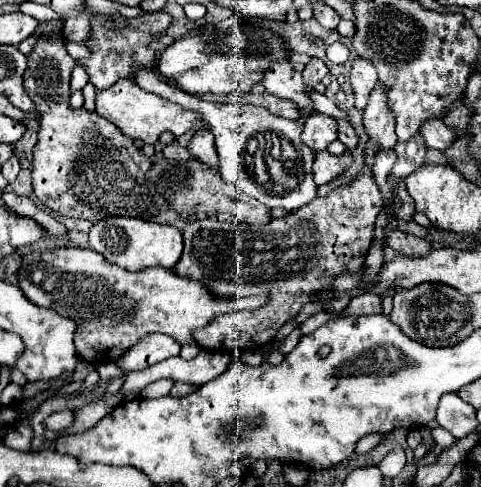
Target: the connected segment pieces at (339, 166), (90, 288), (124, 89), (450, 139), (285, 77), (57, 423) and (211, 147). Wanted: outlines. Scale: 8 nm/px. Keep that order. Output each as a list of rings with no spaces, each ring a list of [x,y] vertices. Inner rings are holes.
[[[317,151],[313,161],[313,181],[317,185],[329,183],[337,175],[341,175],[351,165],[351,153],[345,151],[343,155],[331,155],[329,151]]]
[[[57,247],[57,249],[43,249],[43,251],[27,253],[19,261],[17,279],[19,279],[19,289],[31,303],[53,309],[61,313],[63,317],[71,317],[73,321],[77,321],[79,325],[75,333],[77,355],[91,363],[111,363],[119,359],[131,345],[135,345],[147,333],[171,335],[181,345],[193,343],[191,331],[195,327],[205,327],[217,313],[255,309],[267,303],[267,295],[215,299],[201,283],[185,279],[185,277],[177,277],[169,269],[147,267],[145,271],[125,271],[123,267],[109,263],[101,253],[93,249],[81,249],[81,247],[67,247],[67,249]]]
[[[119,79],[113,87],[109,87],[105,91],[97,91],[95,111],[103,119],[117,125],[131,139],[141,139],[141,141],[151,143],[151,145],[159,139],[159,135],[163,131],[171,131],[175,137],[181,137],[187,131],[195,133],[197,129],[205,127],[205,121],[197,113],[187,111],[181,105],[171,103],[163,97],[157,97],[149,91],[143,91],[141,87],[137,87],[137,83],[133,83],[133,79]]]
[[[431,119],[431,121],[427,121],[427,125],[423,125],[421,137],[425,139],[425,143],[427,143],[431,149],[447,151],[447,149],[457,141],[459,135],[457,135],[457,131],[453,131],[453,127],[445,127],[443,121]]]
[[[289,61],[273,63],[273,67],[269,67],[269,71],[263,75],[261,83],[265,85],[265,89],[269,93],[299,103],[299,107],[303,111],[303,117],[313,113],[311,101],[305,93],[305,83],[301,79],[301,73],[293,71],[293,65]]]
[[[71,411],[54,413],[45,419],[45,426],[48,430],[61,431],[70,427],[74,422],[74,414]]]
[[[201,131],[201,135],[193,135],[191,143],[187,145],[189,153],[199,157],[201,161],[217,167],[217,151],[215,151],[214,136],[211,131]]]

